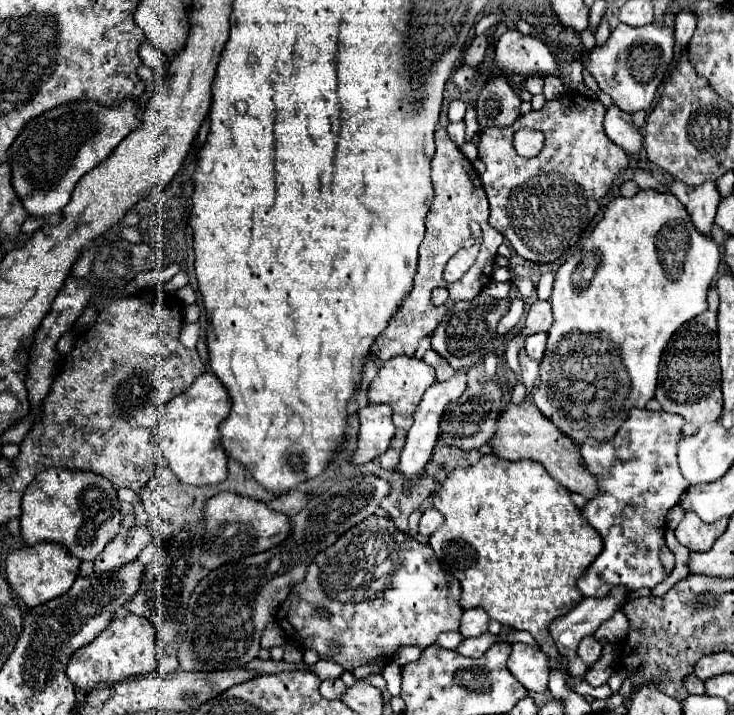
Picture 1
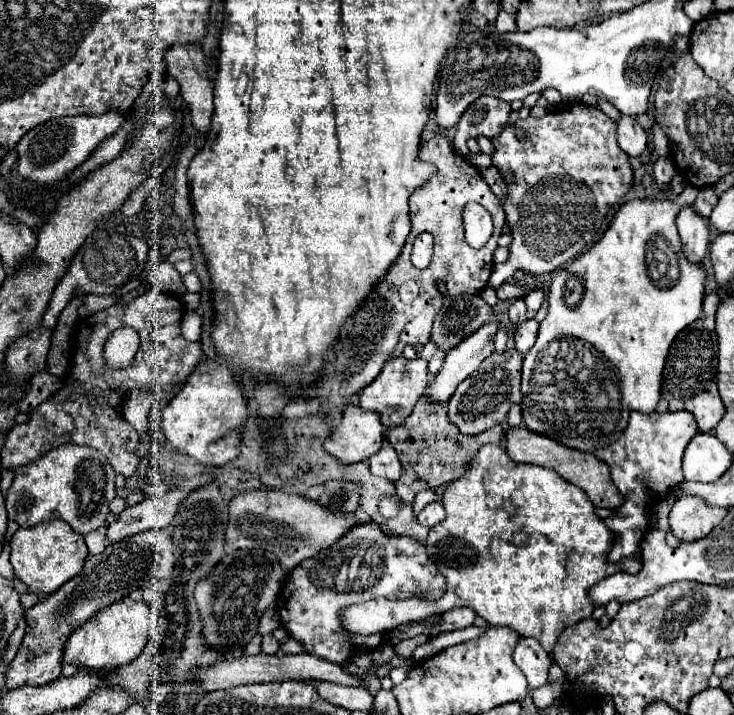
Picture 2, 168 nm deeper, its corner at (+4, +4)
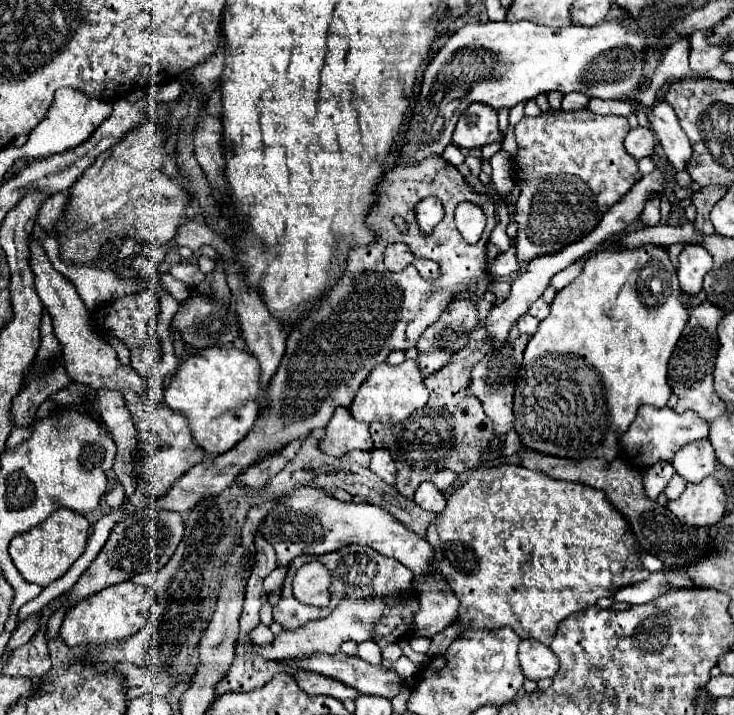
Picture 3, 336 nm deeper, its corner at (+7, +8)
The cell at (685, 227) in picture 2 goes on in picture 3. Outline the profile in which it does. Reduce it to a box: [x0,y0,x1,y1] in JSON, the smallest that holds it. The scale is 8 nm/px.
[678,244,712,296]

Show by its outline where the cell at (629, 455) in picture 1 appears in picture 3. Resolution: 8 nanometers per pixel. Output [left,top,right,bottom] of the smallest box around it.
[620,406,708,466]

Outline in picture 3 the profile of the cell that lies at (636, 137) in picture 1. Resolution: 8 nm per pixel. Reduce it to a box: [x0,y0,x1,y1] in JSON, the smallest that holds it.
[624,128,656,158]

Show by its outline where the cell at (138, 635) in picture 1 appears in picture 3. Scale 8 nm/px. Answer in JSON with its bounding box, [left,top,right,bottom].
[60,582,154,646]

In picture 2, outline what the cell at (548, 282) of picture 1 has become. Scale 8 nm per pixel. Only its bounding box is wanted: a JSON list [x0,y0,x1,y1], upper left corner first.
[525,290,545,318]

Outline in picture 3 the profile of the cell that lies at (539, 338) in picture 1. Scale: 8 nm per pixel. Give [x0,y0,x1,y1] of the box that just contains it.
[516,314,538,336]

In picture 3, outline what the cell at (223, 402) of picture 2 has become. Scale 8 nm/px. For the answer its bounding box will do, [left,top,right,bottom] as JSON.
[164,346,260,456]

